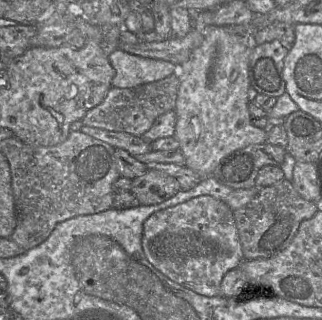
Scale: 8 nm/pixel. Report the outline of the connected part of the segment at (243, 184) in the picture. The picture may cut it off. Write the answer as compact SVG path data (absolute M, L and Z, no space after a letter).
M268 143L249 145L224 158L212 173L220 184L236 189L256 186L256 176L263 166L280 166L286 151Z

